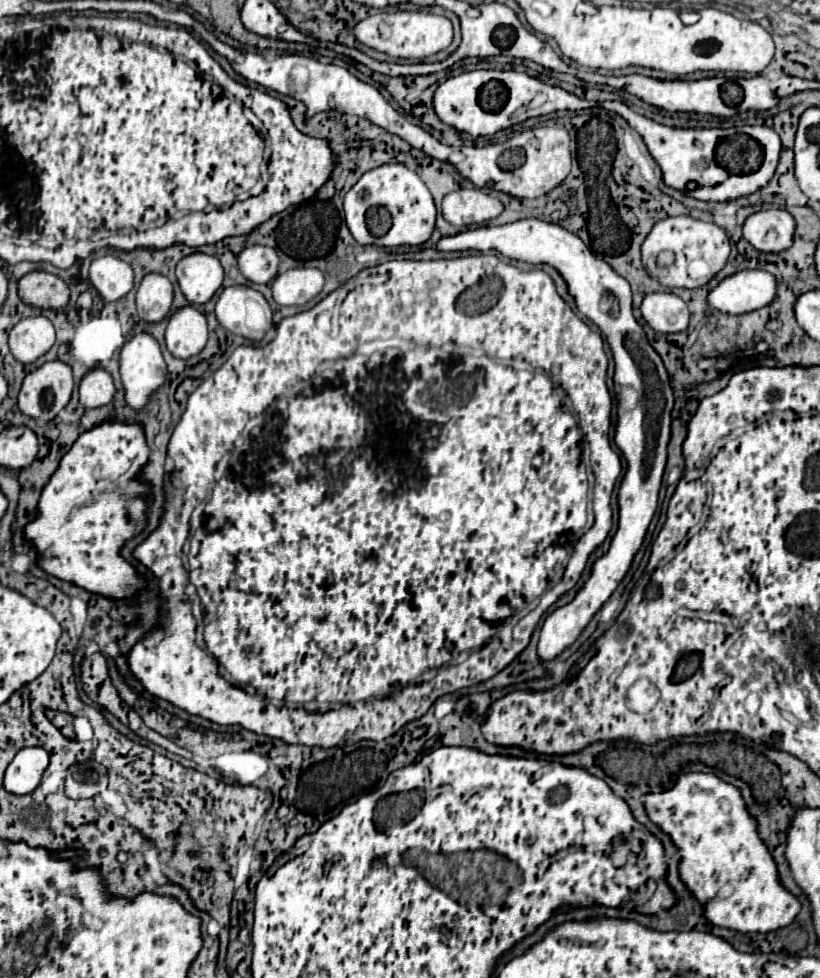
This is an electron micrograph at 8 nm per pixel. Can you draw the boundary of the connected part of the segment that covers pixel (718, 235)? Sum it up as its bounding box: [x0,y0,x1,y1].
[642,217,730,289]

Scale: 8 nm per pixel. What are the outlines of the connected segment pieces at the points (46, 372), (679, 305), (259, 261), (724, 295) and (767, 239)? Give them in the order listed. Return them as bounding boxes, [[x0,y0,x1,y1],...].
[[18,359,72,421],[642,293,688,333],[238,245,278,283],[708,269,776,315],[742,209,794,251]]

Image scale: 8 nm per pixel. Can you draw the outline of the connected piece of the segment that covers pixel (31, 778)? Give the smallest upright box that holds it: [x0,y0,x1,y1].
[4,747,48,795]

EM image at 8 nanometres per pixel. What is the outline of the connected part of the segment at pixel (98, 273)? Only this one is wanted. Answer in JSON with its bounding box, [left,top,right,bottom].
[90,255,134,301]

